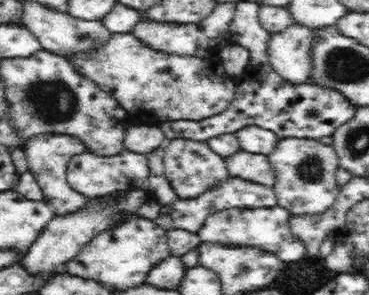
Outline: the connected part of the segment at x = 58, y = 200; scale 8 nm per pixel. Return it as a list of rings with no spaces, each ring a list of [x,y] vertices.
[[[40,134],[32,136],[22,145],[22,149],[27,159],[28,169],[36,176],[36,181],[42,188],[44,199],[54,208],[56,215],[76,211],[88,203],[89,198],[72,189],[67,180],[67,163],[69,159],[73,155],[85,151],[85,147],[80,140],[63,134]]]

